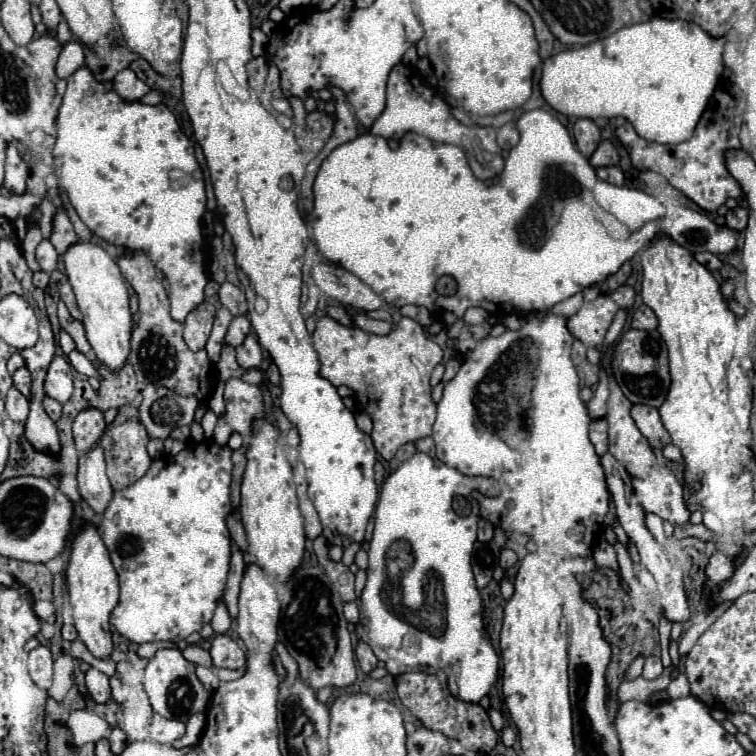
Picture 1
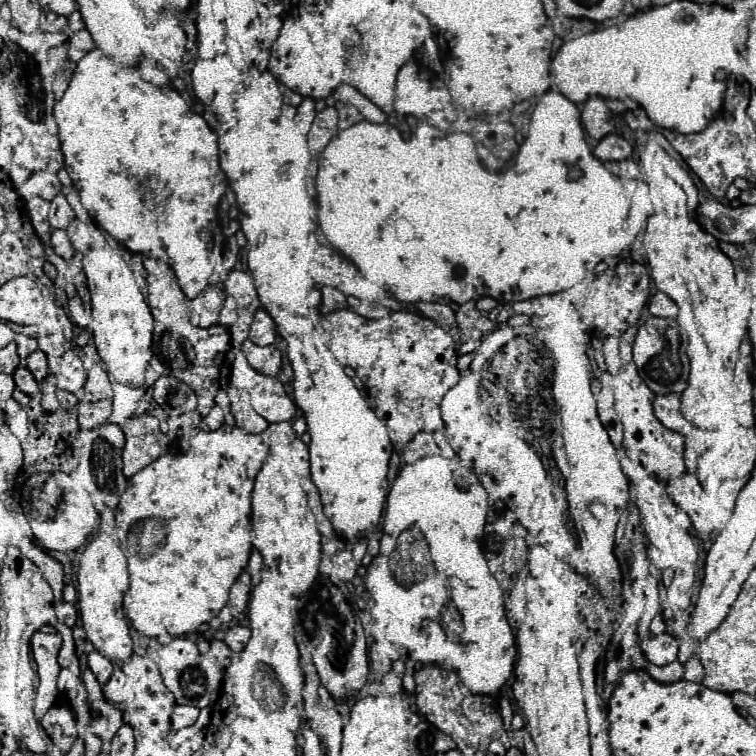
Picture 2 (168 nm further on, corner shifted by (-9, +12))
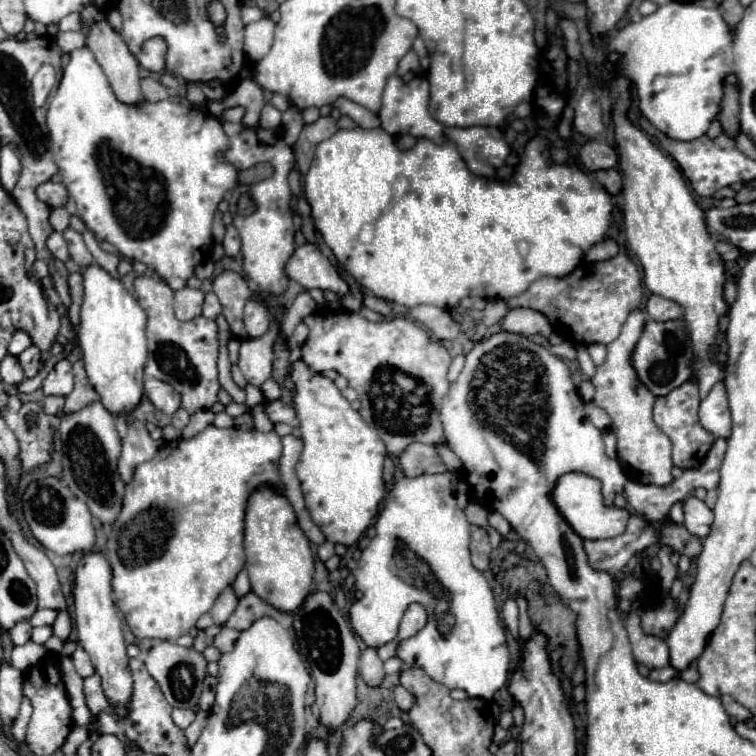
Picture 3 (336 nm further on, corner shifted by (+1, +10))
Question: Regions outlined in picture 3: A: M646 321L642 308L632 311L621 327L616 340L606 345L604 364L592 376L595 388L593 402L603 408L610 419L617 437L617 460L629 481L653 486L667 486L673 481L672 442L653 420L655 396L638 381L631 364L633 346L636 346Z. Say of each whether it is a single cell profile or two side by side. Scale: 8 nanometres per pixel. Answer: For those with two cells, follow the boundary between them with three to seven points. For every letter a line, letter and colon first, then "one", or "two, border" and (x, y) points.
A: one

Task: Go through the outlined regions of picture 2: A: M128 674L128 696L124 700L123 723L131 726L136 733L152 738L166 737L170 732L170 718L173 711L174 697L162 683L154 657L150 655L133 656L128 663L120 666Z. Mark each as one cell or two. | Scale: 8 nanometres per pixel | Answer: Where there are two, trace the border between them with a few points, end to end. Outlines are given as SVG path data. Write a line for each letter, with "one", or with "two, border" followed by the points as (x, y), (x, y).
A: one

